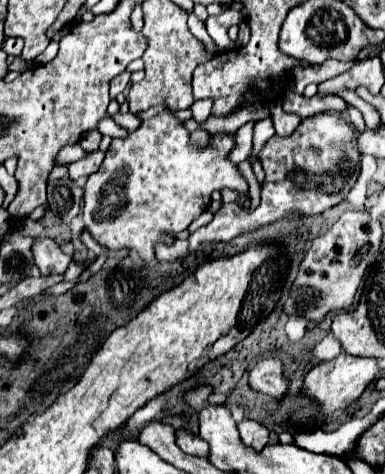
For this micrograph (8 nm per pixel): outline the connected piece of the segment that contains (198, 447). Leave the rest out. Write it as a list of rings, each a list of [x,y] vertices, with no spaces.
[[[177,430],[177,444],[185,454],[191,454],[197,458],[209,458],[209,444],[187,430]]]

